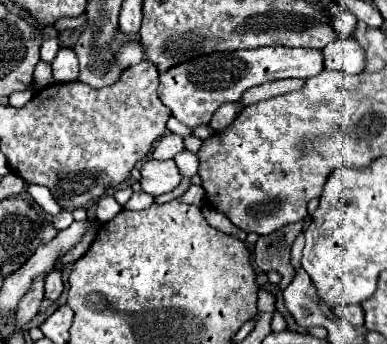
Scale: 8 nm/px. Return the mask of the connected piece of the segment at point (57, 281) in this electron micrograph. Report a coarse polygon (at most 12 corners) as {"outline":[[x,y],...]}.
{"outline":[[62,268],[44,278],[44,298],[56,302],[64,290]]}

